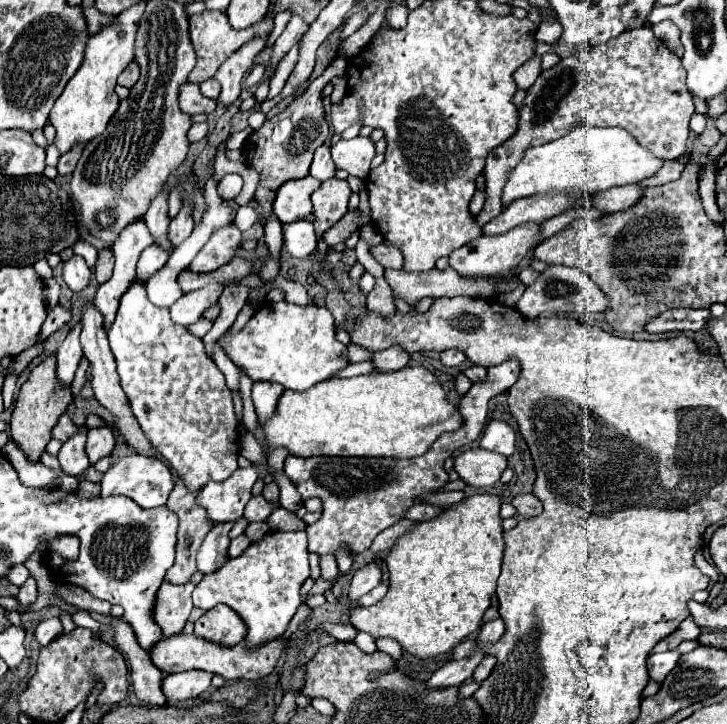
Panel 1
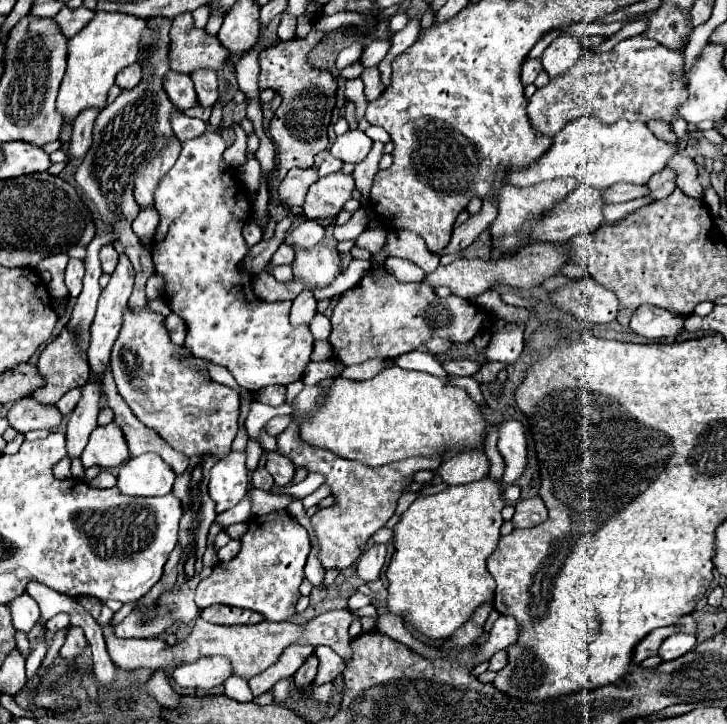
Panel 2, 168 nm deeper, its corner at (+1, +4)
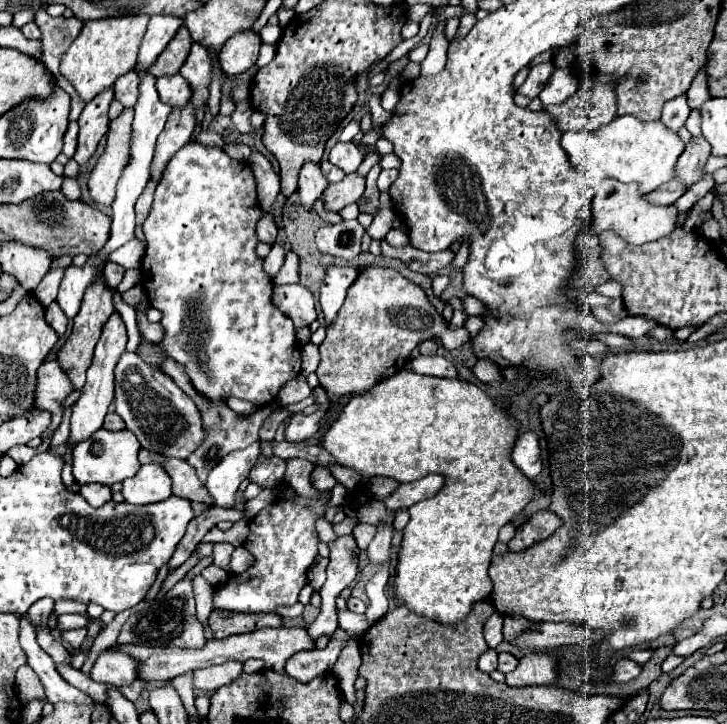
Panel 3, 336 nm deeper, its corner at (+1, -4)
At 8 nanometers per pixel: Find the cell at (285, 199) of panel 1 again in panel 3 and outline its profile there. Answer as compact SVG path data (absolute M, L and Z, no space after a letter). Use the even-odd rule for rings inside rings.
M313 161L305 163L301 167L301 173L299 173L299 189L297 189L301 205L305 209L311 209L313 203L327 189L327 185L329 185L329 181L323 177L319 163L313 163Z

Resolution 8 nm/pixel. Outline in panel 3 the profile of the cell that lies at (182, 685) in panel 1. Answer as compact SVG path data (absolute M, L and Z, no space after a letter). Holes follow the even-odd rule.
M227 661L223 665L211 665L195 671L195 687L201 691L215 691L217 687L223 687L231 681L235 681L243 673L243 663L239 661Z

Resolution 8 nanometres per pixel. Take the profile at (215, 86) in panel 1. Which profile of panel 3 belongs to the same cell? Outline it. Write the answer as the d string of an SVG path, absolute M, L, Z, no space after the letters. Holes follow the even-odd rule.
M193 43L185 65L181 67L181 75L189 81L192 91L192 103L196 107L196 121L202 122L203 111L205 111L205 101L209 97L209 69L211 69L211 59L205 47Z

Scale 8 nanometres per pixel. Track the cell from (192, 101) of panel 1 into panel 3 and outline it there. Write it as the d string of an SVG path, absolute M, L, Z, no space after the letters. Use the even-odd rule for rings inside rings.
M181 75L157 77L155 87L157 87L159 99L167 105L179 107L181 103L187 103L187 99L191 97L191 87L189 87L189 83Z

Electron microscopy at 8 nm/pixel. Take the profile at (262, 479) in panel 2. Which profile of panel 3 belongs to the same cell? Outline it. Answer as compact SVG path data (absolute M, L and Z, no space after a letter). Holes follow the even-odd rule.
M259 455L259 457L261 457L261 461L257 461L255 467L251 469L249 481L259 483L261 487L277 487L285 475L285 467L287 467L285 461L275 455L271 455L271 457Z

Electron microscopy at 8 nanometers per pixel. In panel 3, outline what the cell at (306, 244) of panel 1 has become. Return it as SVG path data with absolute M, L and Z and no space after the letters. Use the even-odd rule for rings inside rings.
M341 221L337 225L325 225L317 231L317 247L333 257L351 261L361 253L361 239L365 229L359 221Z

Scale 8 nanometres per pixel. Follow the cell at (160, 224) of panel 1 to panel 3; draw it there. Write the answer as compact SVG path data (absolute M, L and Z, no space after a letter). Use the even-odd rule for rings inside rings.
M191 99L183 107L173 107L171 115L165 123L163 133L157 139L155 147L155 157L153 157L153 167L151 167L151 179L161 179L167 161L183 147L189 143L189 137L195 129L195 105Z

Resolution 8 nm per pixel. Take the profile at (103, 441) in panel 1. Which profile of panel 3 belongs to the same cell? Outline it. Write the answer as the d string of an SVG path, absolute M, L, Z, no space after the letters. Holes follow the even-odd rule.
M99 429L89 439L81 441L73 447L73 477L79 485L101 483L101 485L111 487L113 483L125 481L139 471L139 467L141 467L141 463L137 459L139 449L141 447L137 443L137 437L131 431L125 429L125 431L109 433L107 429Z

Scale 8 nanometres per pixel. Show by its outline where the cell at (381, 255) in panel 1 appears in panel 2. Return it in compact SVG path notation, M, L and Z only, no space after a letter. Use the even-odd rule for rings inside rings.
M365 229L365 231L357 237L355 245L361 247L361 249L367 249L369 253L375 253L375 255L377 255L377 253L385 247L385 239L387 239L385 229Z

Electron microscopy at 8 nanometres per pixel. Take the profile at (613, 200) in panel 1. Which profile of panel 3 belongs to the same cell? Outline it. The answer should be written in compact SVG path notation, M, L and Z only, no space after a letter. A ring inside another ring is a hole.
M693 137L677 161L677 177L681 181L685 181L687 185L693 185L697 179L703 177L701 169L703 169L709 155L711 153L709 153L707 139L705 137Z

